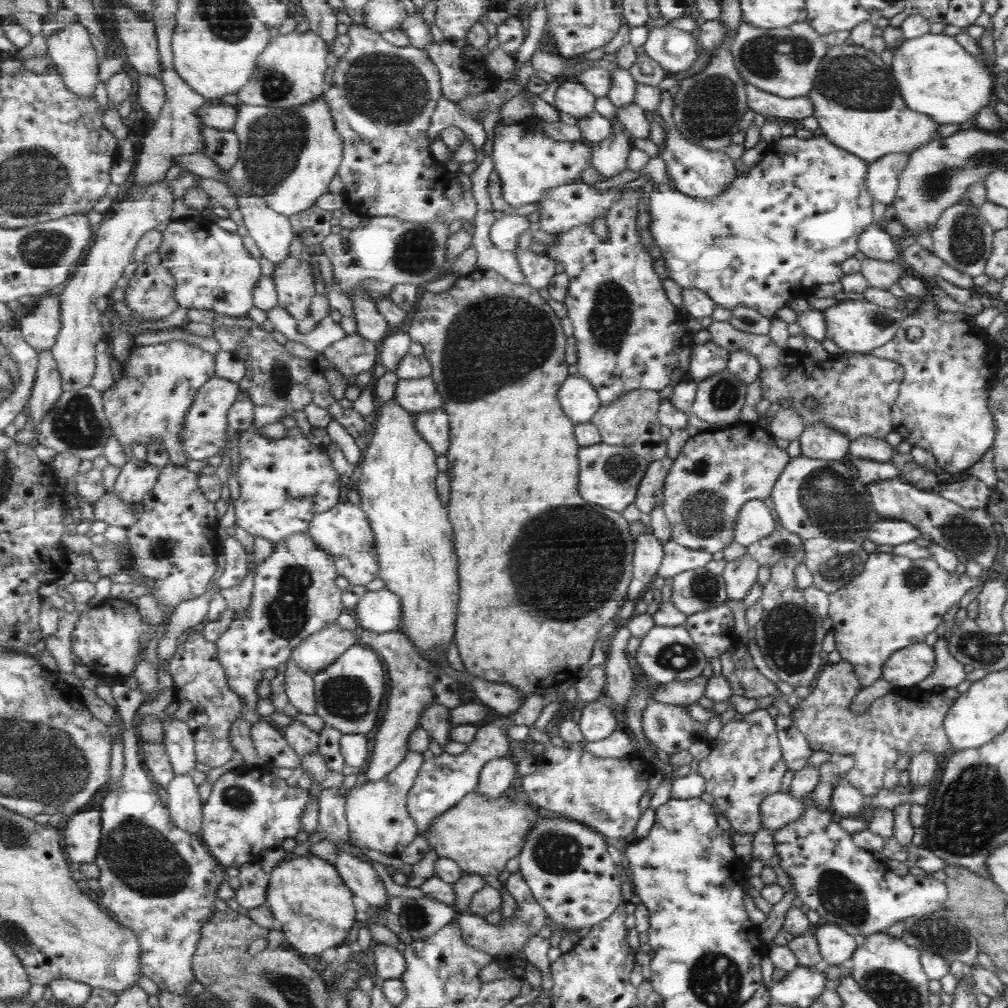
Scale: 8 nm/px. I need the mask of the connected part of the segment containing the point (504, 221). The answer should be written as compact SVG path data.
M506 214L494 224L492 238L499 249L516 251L520 248L520 236L530 231L530 228L532 228L532 222L528 215Z

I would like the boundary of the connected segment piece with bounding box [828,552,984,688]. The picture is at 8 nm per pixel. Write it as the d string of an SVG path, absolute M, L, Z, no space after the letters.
M870 553L864 570L842 588L828 595L828 614L832 620L831 630L834 631L835 649L842 659L852 664L862 688L870 686L882 678L884 662L888 660L888 656L892 656L892 652L914 643L924 642L926 635L940 626L944 614L952 606L958 606L960 598L983 579L984 576L970 578L966 573L962 576L956 572L950 573L940 568L931 556L911 559L896 556L894 553Z

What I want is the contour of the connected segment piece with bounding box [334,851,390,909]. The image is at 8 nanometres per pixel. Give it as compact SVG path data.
M338 851L334 864L358 898L368 901L370 905L379 909L389 908L390 894L386 890L386 882L382 880L380 874L377 874L370 861L352 853Z

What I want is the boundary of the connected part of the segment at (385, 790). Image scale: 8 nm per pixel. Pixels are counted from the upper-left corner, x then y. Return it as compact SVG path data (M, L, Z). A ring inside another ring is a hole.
M411 751L404 763L384 781L367 782L347 791L347 818L351 827L351 842L361 848L384 854L405 856L412 842L421 834L416 820L409 812L409 797L424 767L424 754Z

